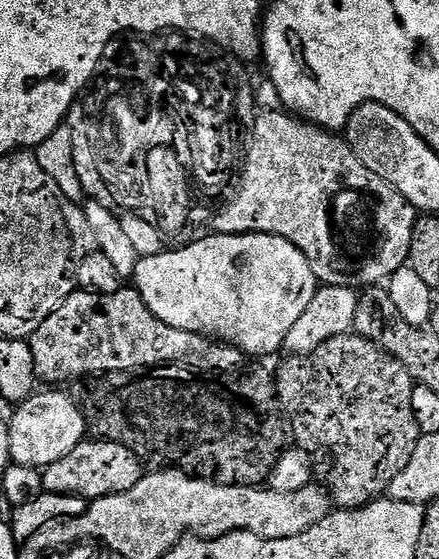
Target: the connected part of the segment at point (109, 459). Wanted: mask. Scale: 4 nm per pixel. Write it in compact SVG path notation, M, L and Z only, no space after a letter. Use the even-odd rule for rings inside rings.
M86 439L77 444L75 451L67 451L63 459L46 465L41 475L41 484L44 492L75 495L91 502L107 495L131 491L131 487L135 487L142 476L143 462L127 447L114 441Z

